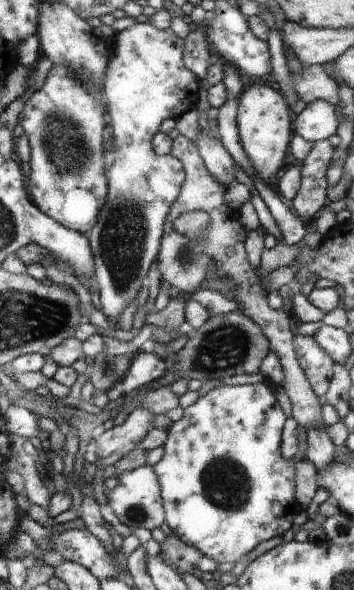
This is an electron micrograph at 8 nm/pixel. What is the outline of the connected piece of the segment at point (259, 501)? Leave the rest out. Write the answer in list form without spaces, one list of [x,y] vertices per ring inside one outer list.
[[[256,381],[253,384],[245,384],[244,386],[219,386],[205,396],[201,396],[192,406],[184,410],[183,418],[178,422],[174,422],[173,426],[167,431],[167,442],[163,445],[165,454],[163,458],[152,466],[155,475],[158,476],[158,484],[161,487],[162,508],[165,510],[165,521],[175,535],[182,542],[193,546],[212,558],[219,564],[237,563],[244,558],[259,542],[265,542],[269,538],[275,538],[283,532],[287,532],[291,528],[291,520],[293,520],[293,510],[300,506],[300,512],[303,506],[297,504],[296,500],[296,467],[293,459],[285,459],[281,455],[281,440],[283,431],[283,422],[285,422],[285,414],[279,408],[277,400],[273,398],[269,386],[262,381]]]

